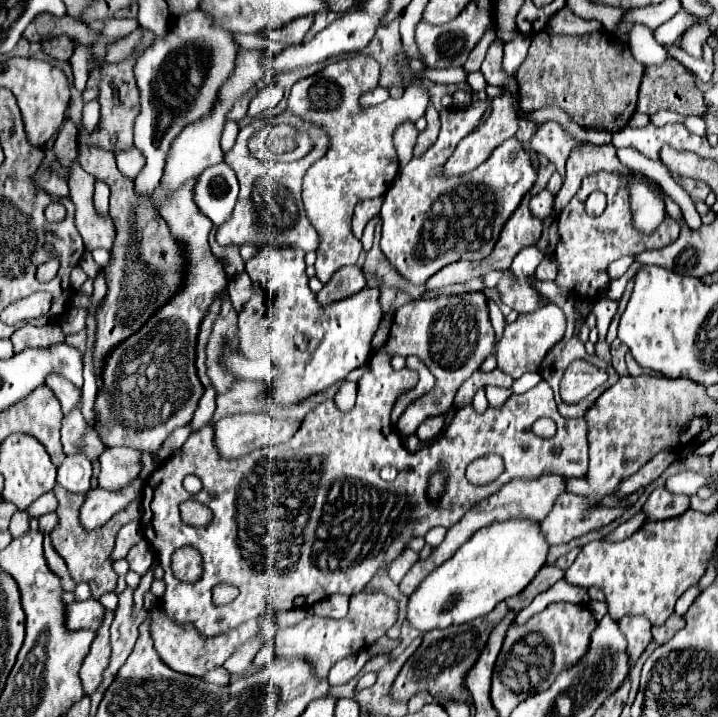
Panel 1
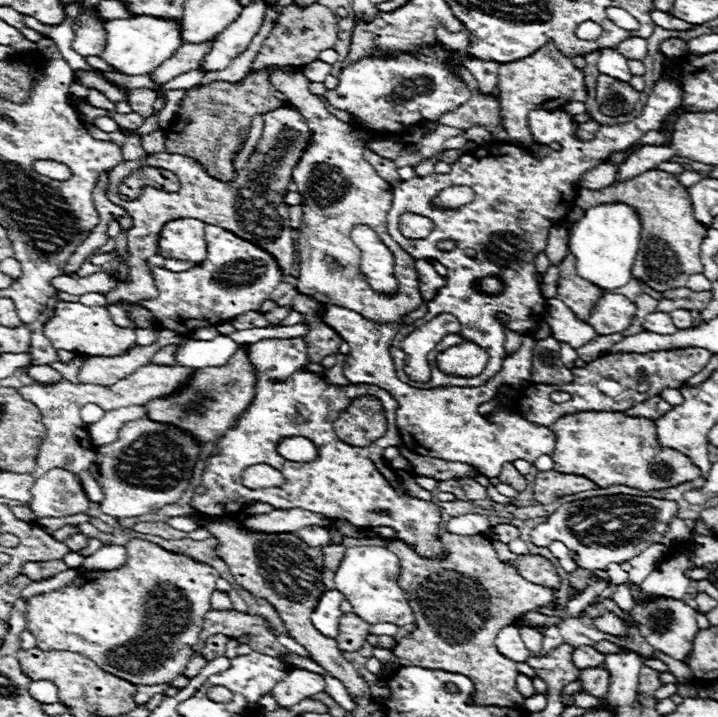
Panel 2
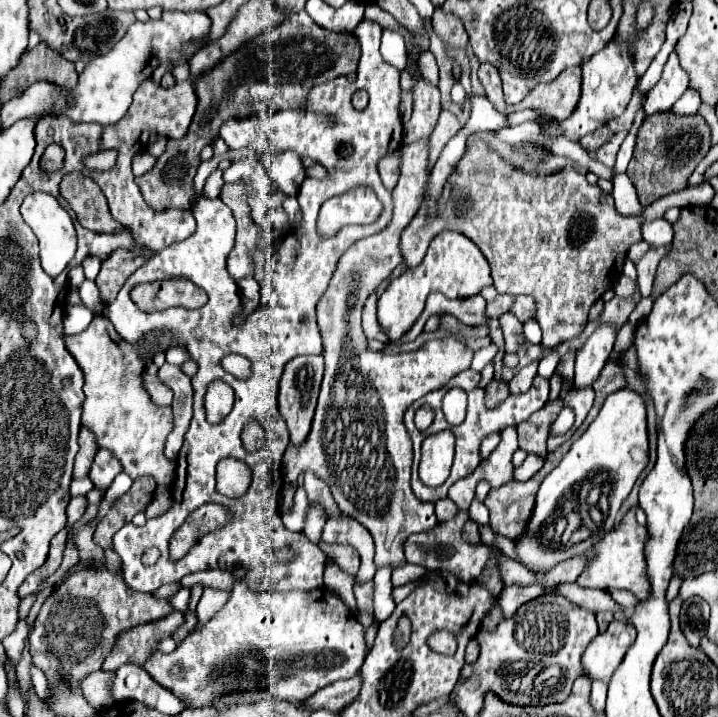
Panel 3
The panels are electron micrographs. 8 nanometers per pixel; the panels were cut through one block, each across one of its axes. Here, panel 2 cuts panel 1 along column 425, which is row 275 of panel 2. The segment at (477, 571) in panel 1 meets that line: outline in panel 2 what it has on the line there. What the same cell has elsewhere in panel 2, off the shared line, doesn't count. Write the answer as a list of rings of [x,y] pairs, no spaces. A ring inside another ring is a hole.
[[[608,202],[592,206],[584,212],[584,216],[574,224],[568,248],[576,258],[576,272],[584,280],[612,292],[630,282],[632,266],[640,248],[640,232],[642,224],[636,210],[622,202]]]

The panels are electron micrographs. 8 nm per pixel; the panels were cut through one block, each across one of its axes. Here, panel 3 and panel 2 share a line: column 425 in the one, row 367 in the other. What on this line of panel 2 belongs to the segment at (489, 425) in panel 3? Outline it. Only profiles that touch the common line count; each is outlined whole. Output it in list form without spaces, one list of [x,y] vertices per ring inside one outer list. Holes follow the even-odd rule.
[[[664,72],[664,76],[656,82],[654,90],[648,94],[648,102],[646,106],[642,108],[640,116],[626,122],[626,124],[616,124],[616,126],[602,126],[596,134],[594,134],[594,140],[578,140],[574,136],[578,124],[574,124],[574,116],[564,112],[562,108],[556,108],[556,110],[544,110],[544,108],[538,108],[538,110],[532,110],[530,112],[530,132],[534,136],[536,142],[558,142],[562,148],[560,150],[552,150],[544,160],[536,160],[532,158],[526,149],[521,147],[515,147],[515,145],[499,145],[499,155],[488,156],[474,156],[474,154],[462,154],[458,162],[452,164],[452,170],[448,174],[428,174],[424,178],[410,178],[406,182],[398,182],[394,184],[394,198],[392,198],[392,208],[388,212],[388,232],[390,236],[404,248],[408,250],[410,256],[418,256],[420,258],[432,258],[432,260],[438,260],[442,262],[446,268],[448,268],[448,286],[440,288],[438,296],[434,302],[428,304],[428,314],[424,314],[424,318],[420,318],[418,322],[414,322],[412,326],[404,326],[398,336],[394,338],[394,344],[392,344],[392,356],[394,356],[394,364],[396,364],[396,372],[398,372],[398,378],[406,384],[414,384],[406,372],[402,372],[404,368],[404,360],[406,360],[406,354],[402,352],[400,348],[400,342],[410,334],[414,332],[418,326],[422,326],[424,322],[430,322],[434,316],[438,314],[452,314],[458,318],[458,322],[462,324],[462,332],[460,334],[446,334],[438,344],[436,348],[428,354],[428,364],[432,368],[432,378],[430,382],[424,382],[420,386],[424,388],[432,388],[432,386],[440,386],[440,384],[454,384],[454,386],[480,386],[484,384],[488,378],[492,378],[500,368],[502,368],[502,360],[506,356],[506,350],[504,350],[504,342],[506,342],[506,330],[516,330],[516,332],[522,332],[526,334],[528,330],[532,330],[534,326],[538,324],[530,324],[530,322],[540,322],[542,320],[542,312],[544,312],[544,306],[546,306],[546,298],[542,296],[540,292],[540,286],[536,282],[536,268],[534,268],[534,260],[540,252],[546,250],[546,240],[548,240],[548,232],[554,224],[562,222],[568,212],[574,208],[574,198],[576,198],[576,190],[578,190],[578,182],[580,178],[596,168],[598,164],[606,164],[608,158],[614,154],[614,152],[622,152],[626,150],[628,146],[634,146],[638,138],[642,138],[648,130],[656,130],[660,128],[660,124],[664,122],[664,118],[670,114],[670,110],[674,110],[676,106],[682,104],[682,88],[680,88],[680,76],[678,72]],[[452,186],[468,186],[474,190],[474,200],[470,204],[464,204],[456,210],[440,210],[440,208],[432,208],[432,200],[438,198],[438,194],[444,190],[444,188],[452,188]],[[402,212],[414,212],[414,214],[422,214],[422,216],[428,216],[430,220],[434,220],[434,230],[430,232],[428,238],[422,238],[422,240],[412,240],[412,238],[406,238],[400,234],[400,216]],[[440,240],[458,240],[458,248],[454,252],[442,252],[436,248],[436,242]],[[488,276],[494,276],[502,282],[504,290],[502,294],[498,296],[486,296],[482,292],[478,292],[474,288],[474,282],[476,280],[482,280],[482,278],[488,278]],[[496,314],[504,314],[508,316],[508,324],[502,324]],[[462,340],[470,340],[474,342],[476,346],[480,346],[482,350],[486,350],[488,354],[488,364],[484,368],[484,372],[480,376],[474,376],[474,378],[464,378],[464,376],[448,376],[444,372],[438,370],[436,366],[436,356],[442,354],[444,350],[448,350],[450,346],[458,346],[462,344]]]

